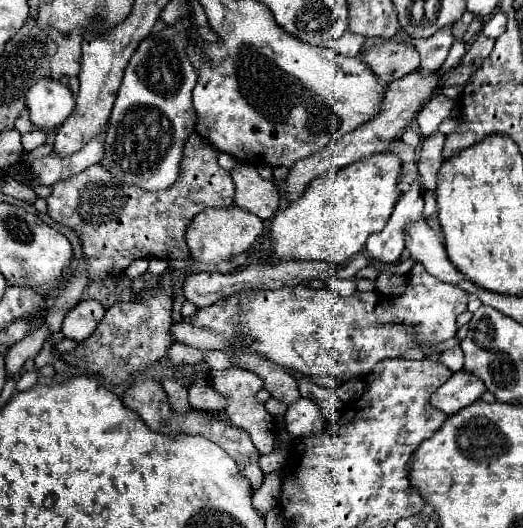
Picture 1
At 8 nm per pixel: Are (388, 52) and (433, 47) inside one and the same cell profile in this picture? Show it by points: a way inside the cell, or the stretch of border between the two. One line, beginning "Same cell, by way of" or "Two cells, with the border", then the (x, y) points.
Two cells, with the border (407, 41), (411, 42), (419, 52), (420, 67), (417, 70)

